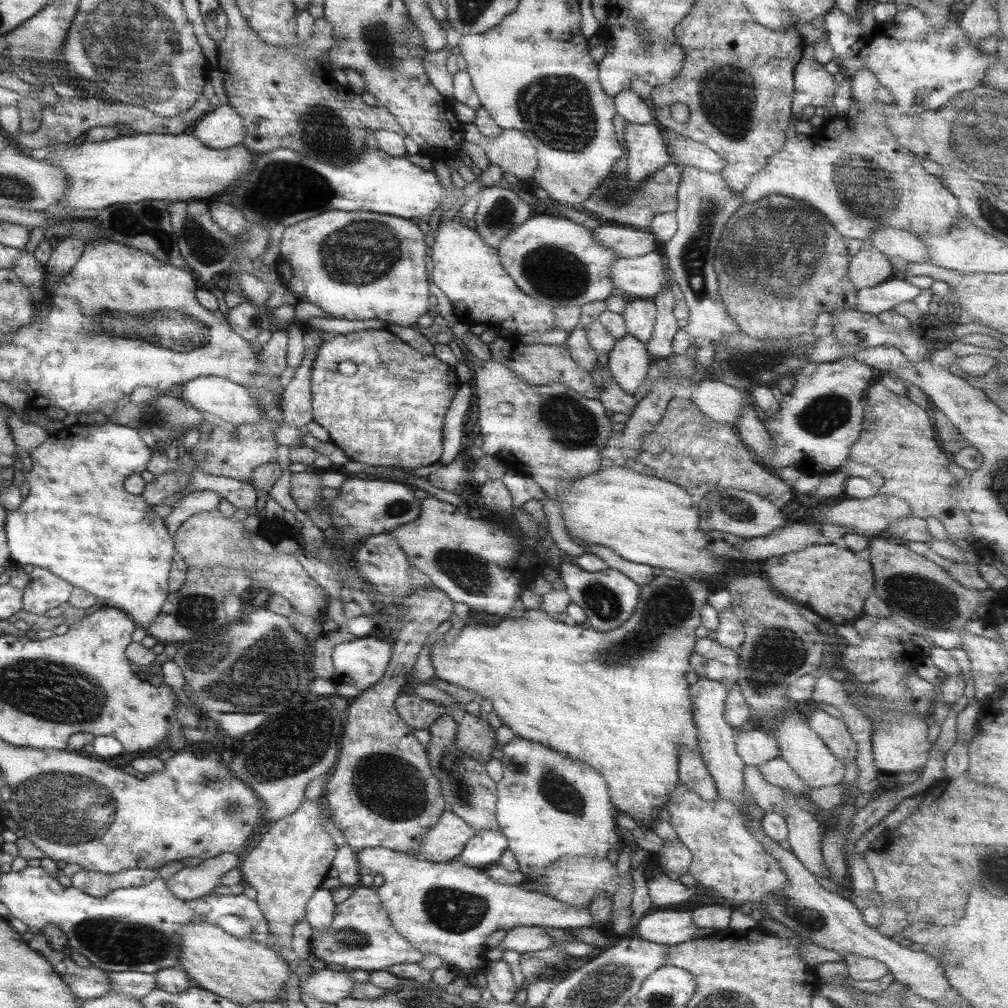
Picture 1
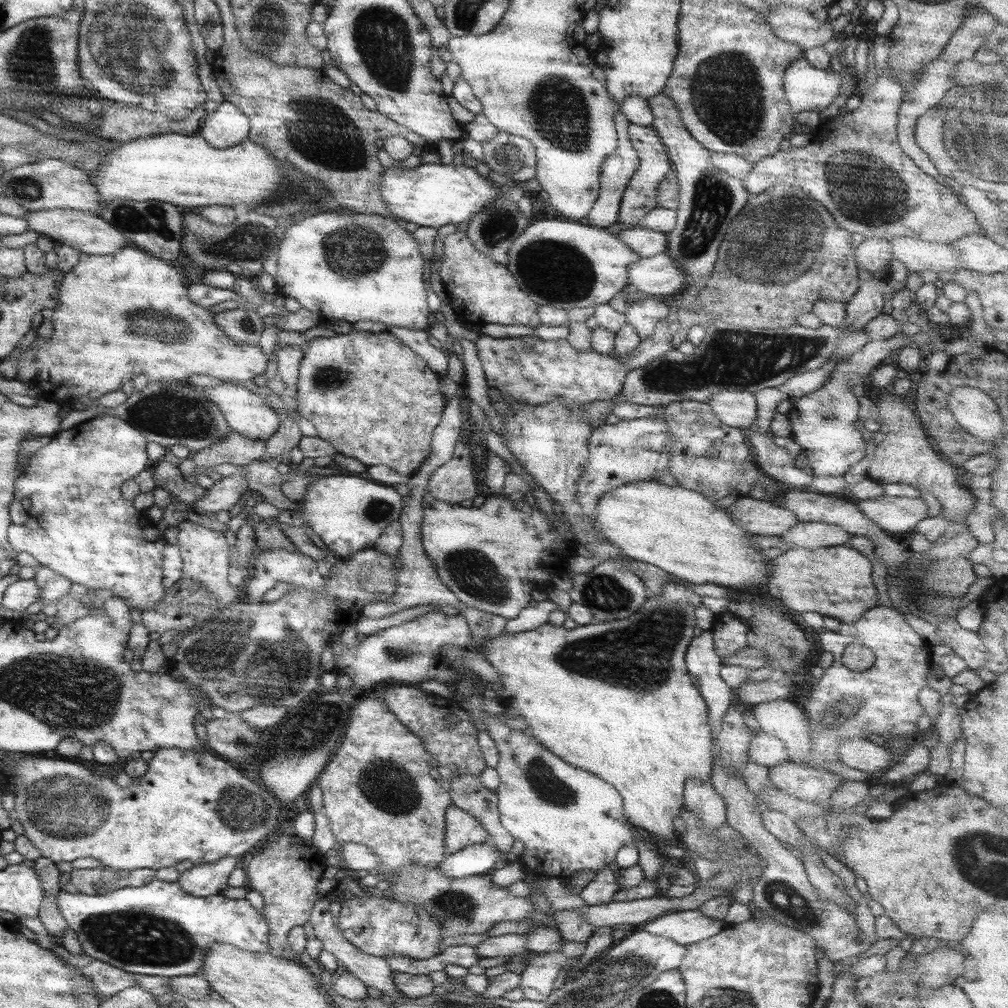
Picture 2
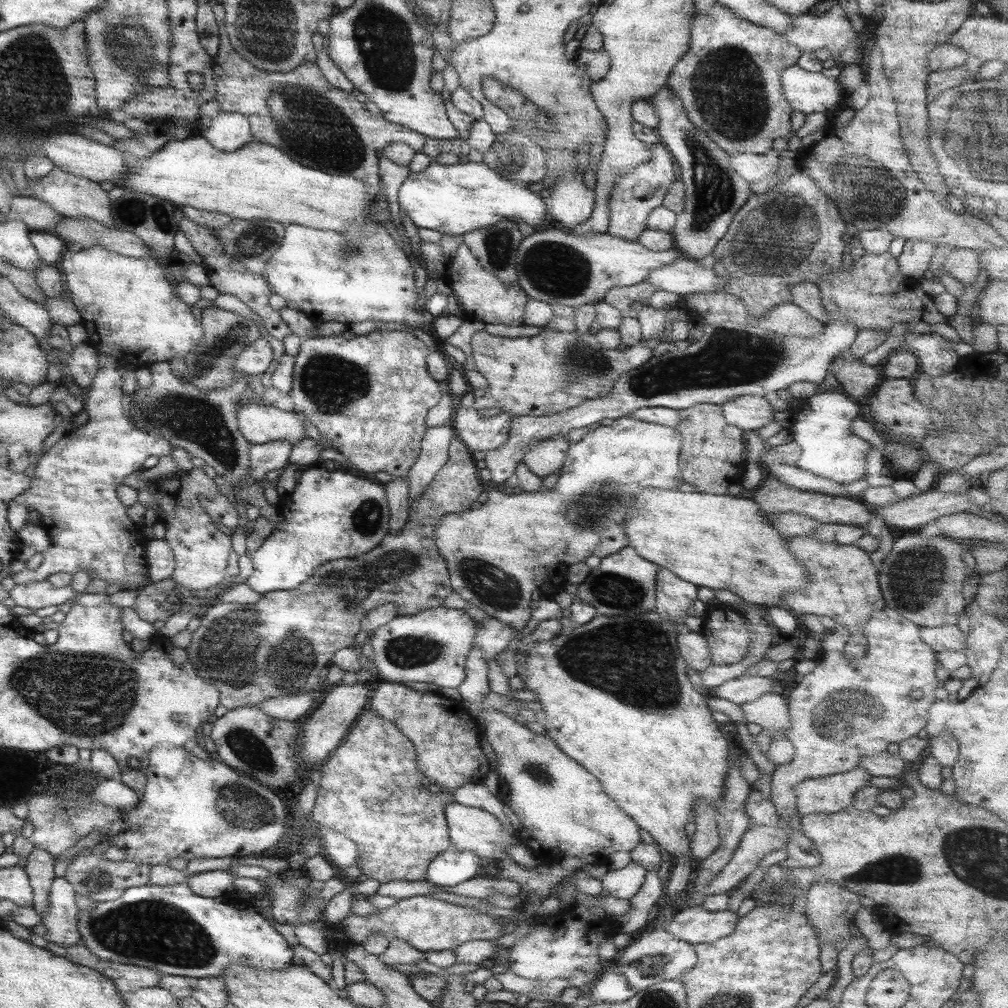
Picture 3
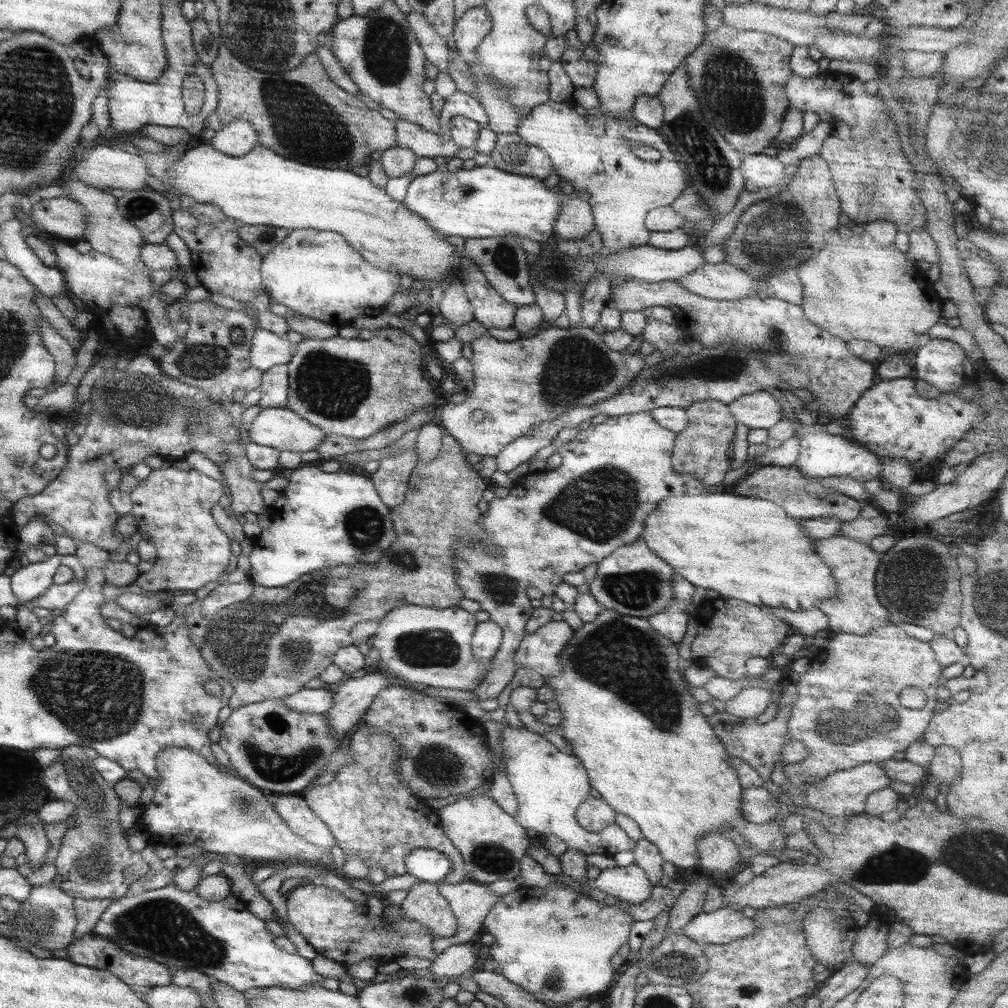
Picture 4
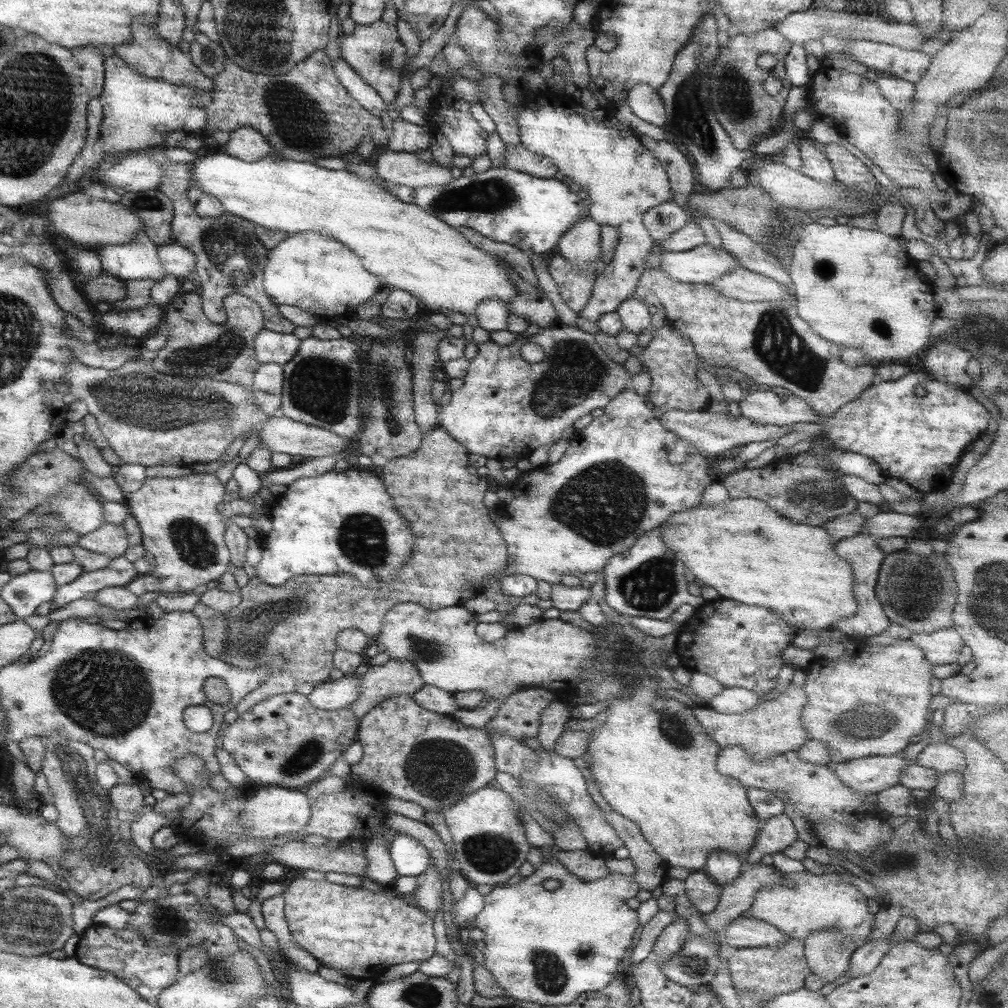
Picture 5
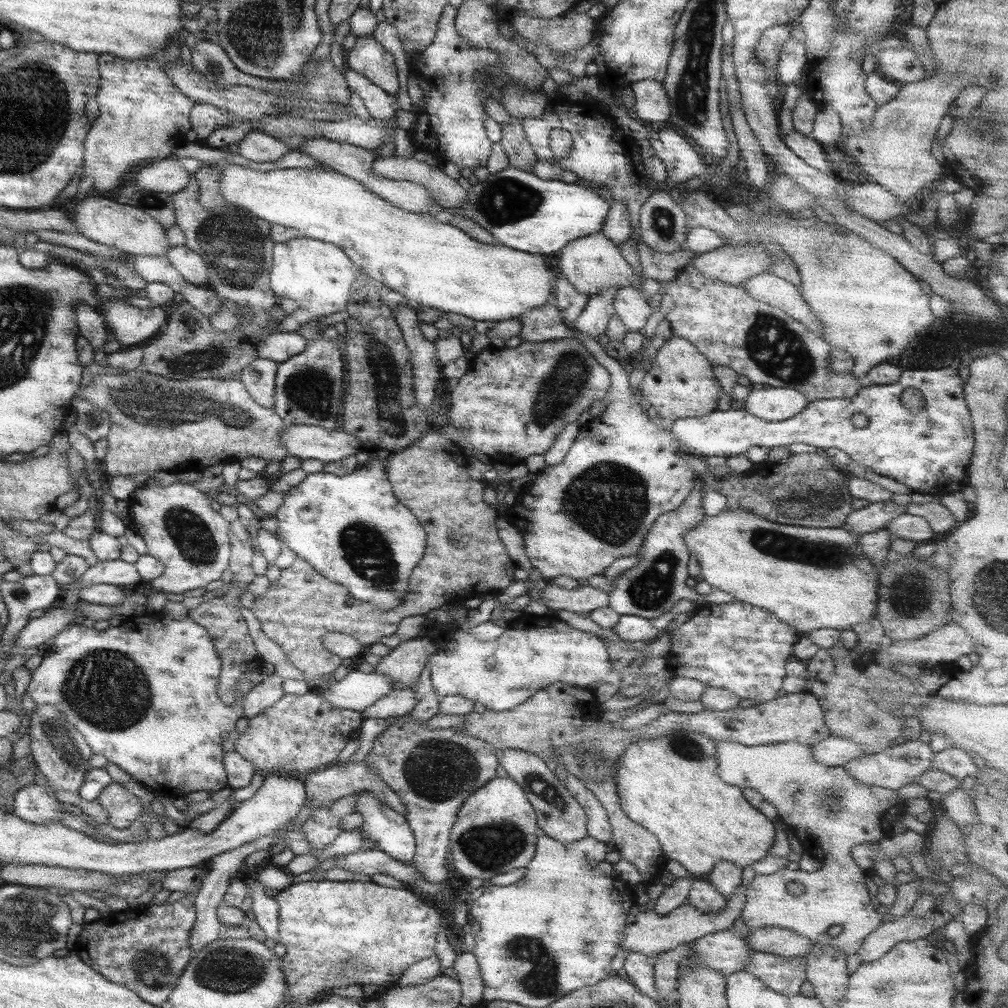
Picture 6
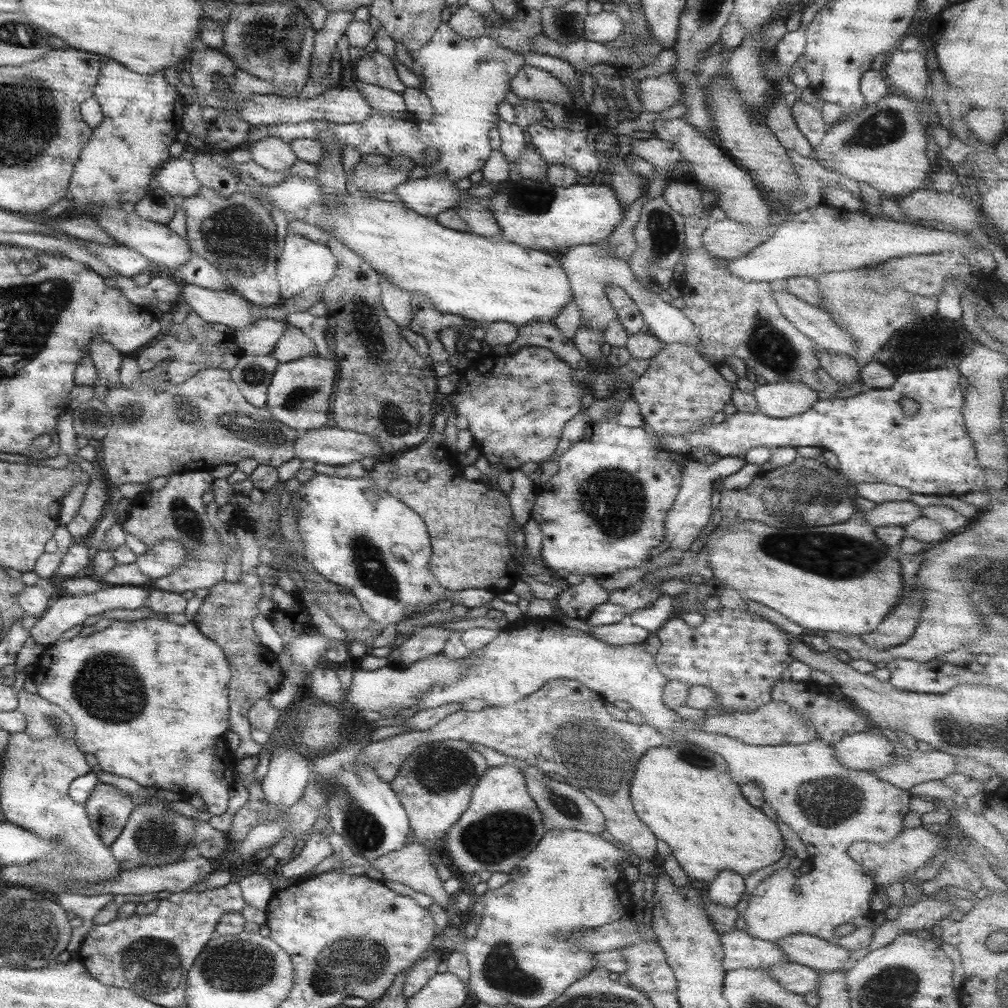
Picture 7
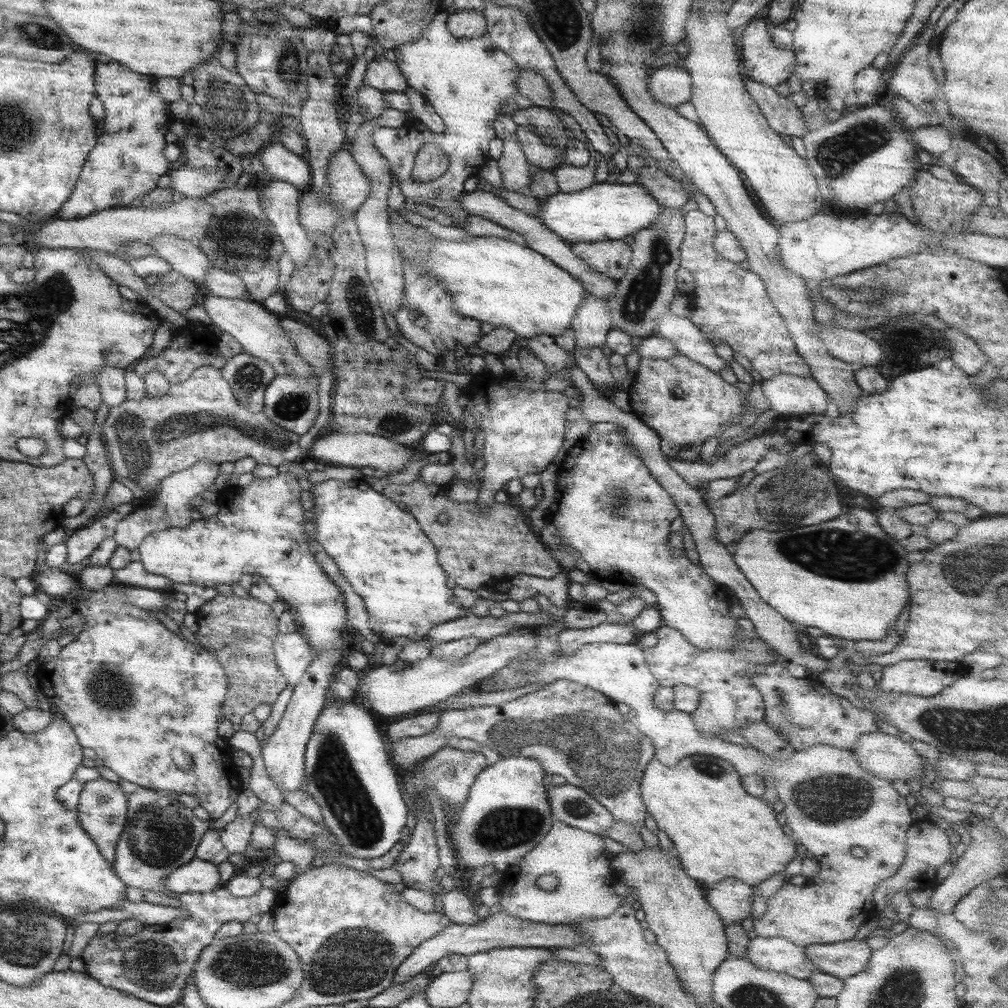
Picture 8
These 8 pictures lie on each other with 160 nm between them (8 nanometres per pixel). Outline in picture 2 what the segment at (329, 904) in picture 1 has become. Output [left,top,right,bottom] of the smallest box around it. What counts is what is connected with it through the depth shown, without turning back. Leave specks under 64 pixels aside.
[306,896,403,1002]

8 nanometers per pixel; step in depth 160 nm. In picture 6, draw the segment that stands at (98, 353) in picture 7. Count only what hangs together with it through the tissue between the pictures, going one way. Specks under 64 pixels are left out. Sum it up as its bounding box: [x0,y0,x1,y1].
[74,302,107,350]

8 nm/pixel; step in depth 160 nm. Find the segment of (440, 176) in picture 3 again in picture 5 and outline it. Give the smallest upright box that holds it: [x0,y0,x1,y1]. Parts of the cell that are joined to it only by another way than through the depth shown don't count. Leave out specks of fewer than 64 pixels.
[411,166,584,254]

